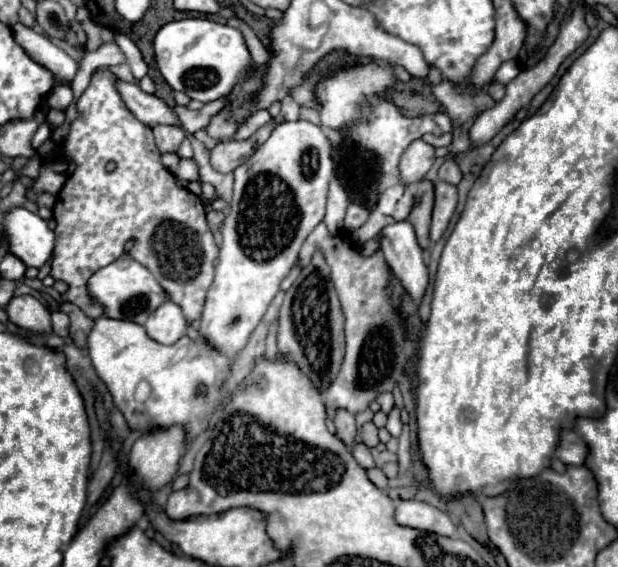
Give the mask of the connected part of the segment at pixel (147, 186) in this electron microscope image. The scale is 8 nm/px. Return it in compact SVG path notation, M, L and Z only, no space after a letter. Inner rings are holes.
M110 70L94 72L90 86L84 90L76 104L78 118L72 122L70 132L60 146L60 156L74 164L74 172L58 192L54 204L56 244L50 276L64 280L70 286L64 294L64 300L82 308L86 316L98 318L104 314L104 308L96 304L88 294L88 280L96 270L118 260L124 254L124 244L128 240L136 240L130 256L156 276L156 280L168 292L168 298L182 308L184 318L192 324L200 318L206 292L214 280L214 258L218 258L218 246L214 242L212 230L208 228L202 200L186 188L180 188L174 174L160 164L160 152L154 144L152 128L142 124L124 106L118 90L114 88L116 80L118 78ZM108 164L114 166L112 172L108 170Z

